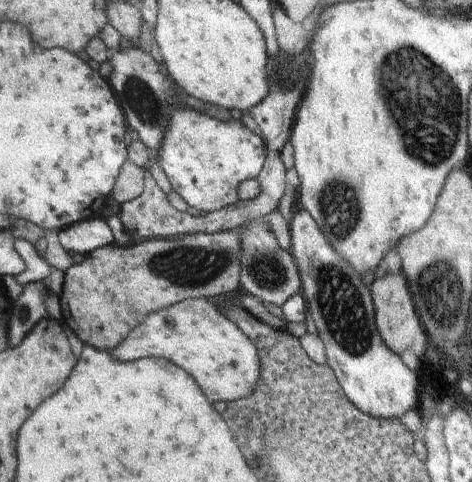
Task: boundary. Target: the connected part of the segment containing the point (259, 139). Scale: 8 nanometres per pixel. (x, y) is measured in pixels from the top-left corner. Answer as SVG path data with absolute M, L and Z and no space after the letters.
M177 105L170 112L170 121L164 130L162 145L158 150L157 159L165 174L171 181L173 191L186 202L187 205L201 210L203 213L212 213L241 201L238 196L238 186L247 179L259 178L268 160L268 145L261 134L249 130L239 119L221 121L191 109Z

